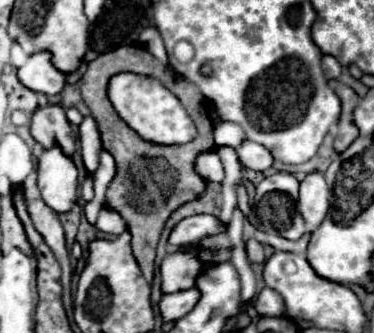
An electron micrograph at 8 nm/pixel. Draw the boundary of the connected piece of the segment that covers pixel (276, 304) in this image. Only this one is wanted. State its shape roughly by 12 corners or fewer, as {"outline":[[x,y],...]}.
{"outline":[[263,287],[255,309],[263,317],[283,317],[283,297]]}

